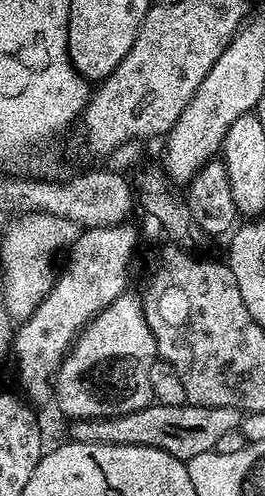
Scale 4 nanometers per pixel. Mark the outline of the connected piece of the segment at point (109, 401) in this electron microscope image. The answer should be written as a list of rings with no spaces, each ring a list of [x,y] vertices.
[[[133,292],[121,294],[112,304],[103,308],[95,318],[82,327],[74,345],[66,353],[62,363],[58,365],[58,372],[54,375],[53,401],[67,414],[67,419],[80,418],[115,418],[128,412],[136,412],[140,408],[151,405],[152,392],[152,364],[159,361],[158,345],[154,339],[152,328],[146,319],[144,302]]]

